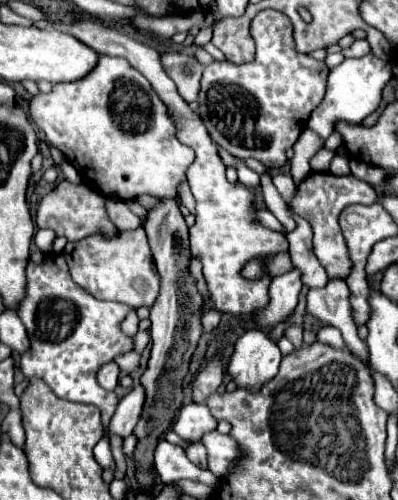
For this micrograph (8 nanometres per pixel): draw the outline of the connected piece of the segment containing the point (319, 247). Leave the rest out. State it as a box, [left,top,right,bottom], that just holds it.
[290,172,378,280]

